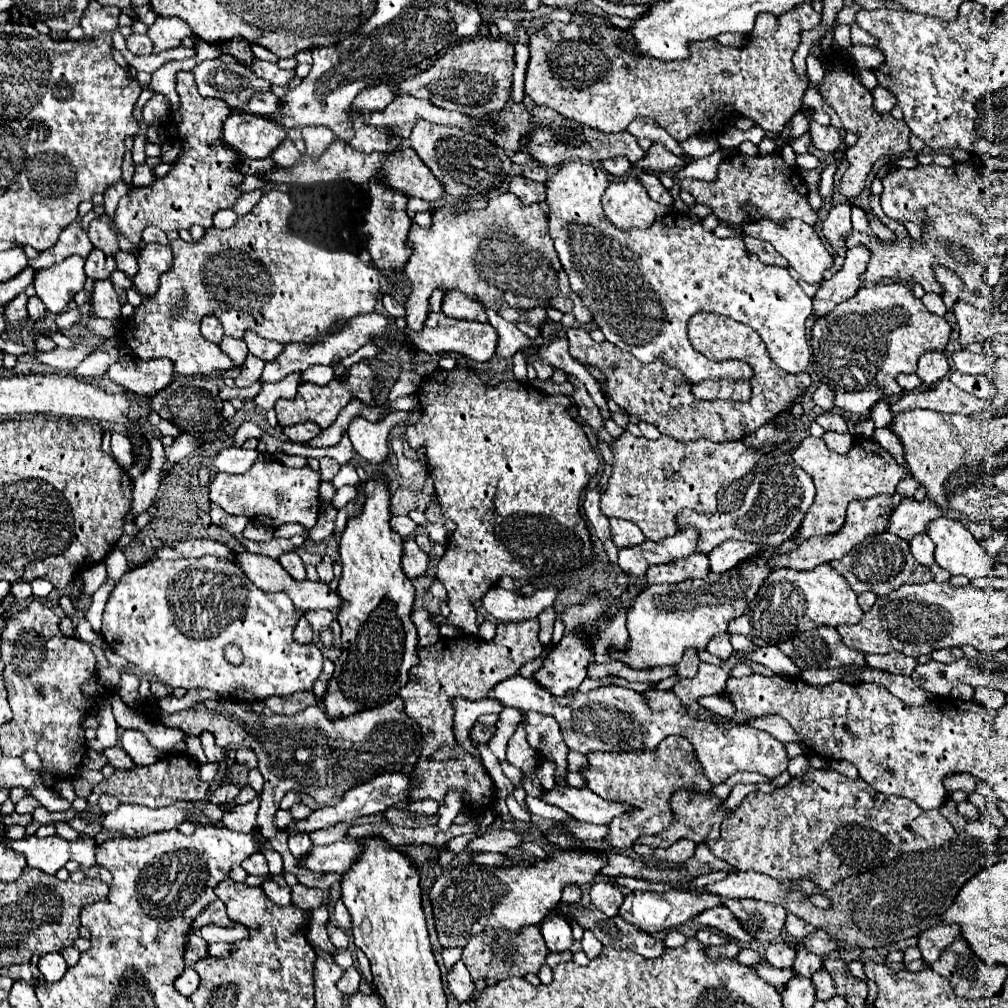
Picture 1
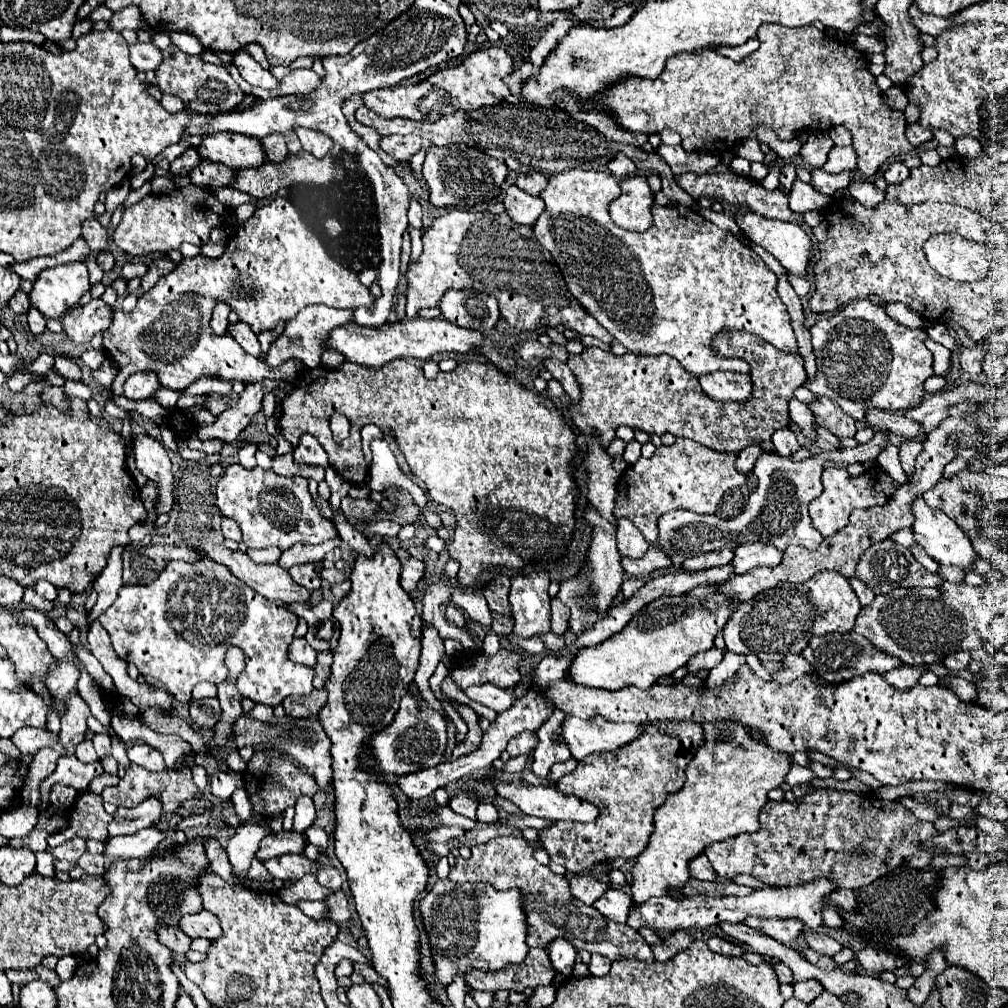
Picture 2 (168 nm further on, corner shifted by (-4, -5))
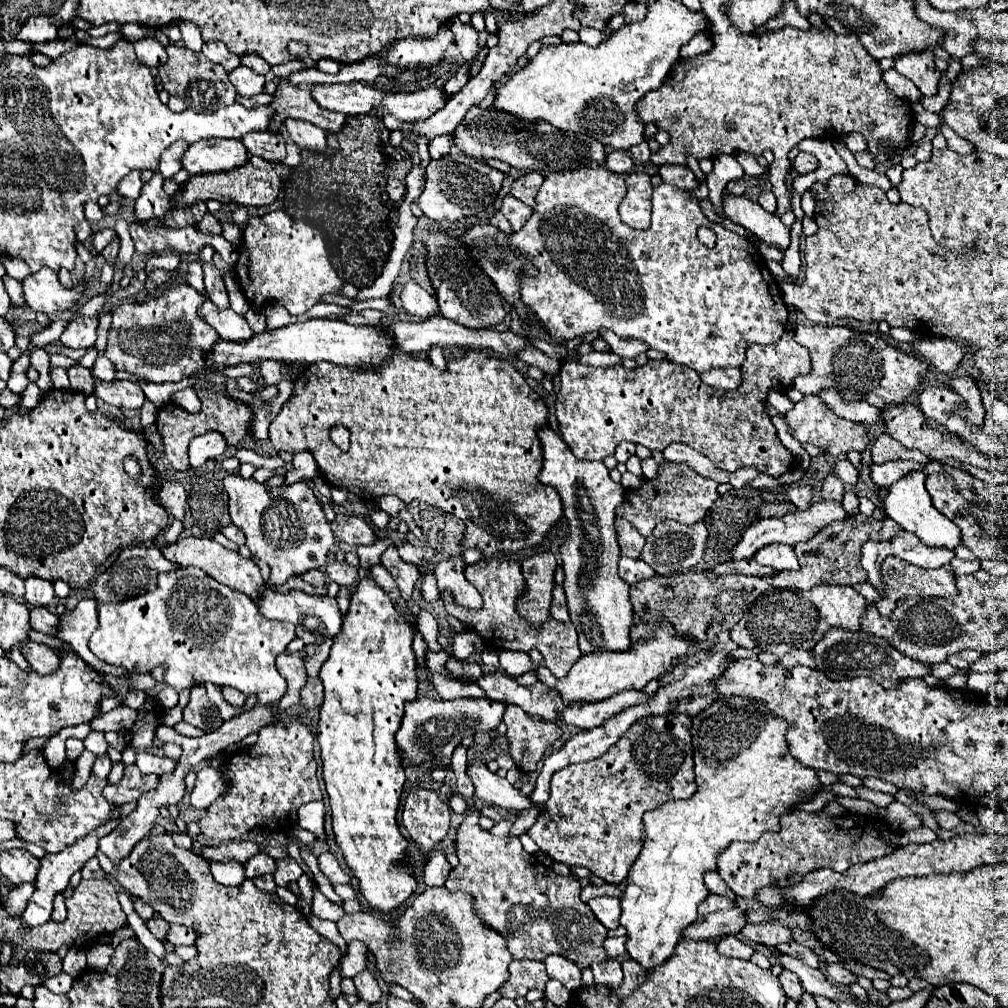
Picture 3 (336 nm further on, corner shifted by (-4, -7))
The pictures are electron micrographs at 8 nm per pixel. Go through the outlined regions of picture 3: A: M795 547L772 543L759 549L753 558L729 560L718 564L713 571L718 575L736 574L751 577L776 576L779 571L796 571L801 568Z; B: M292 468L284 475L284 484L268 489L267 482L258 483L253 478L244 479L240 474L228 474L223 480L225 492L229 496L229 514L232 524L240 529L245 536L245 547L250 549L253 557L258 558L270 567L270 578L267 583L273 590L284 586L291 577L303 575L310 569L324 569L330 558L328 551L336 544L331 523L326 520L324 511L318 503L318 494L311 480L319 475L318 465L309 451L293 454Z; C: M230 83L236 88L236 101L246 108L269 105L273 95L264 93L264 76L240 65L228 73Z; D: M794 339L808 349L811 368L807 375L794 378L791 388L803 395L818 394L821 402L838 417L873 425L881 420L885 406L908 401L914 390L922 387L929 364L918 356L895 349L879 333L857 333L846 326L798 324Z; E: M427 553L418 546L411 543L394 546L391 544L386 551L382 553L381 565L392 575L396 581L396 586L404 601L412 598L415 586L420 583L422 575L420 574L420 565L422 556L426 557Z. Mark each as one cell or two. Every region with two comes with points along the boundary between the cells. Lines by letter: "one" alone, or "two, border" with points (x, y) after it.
A: two, border (752, 558), (759, 564), (771, 566), (778, 571)
B: two, border (310, 483), (306, 479), (301, 479), (291, 484), (283, 485)
C: two, border (262, 92), (251, 96), (237, 95)
D: two, border (816, 393), (820, 389), (831, 386), (844, 398), (864, 400), (881, 409)
E: two, border (397, 546), (396, 550), (401, 558), (419, 566)

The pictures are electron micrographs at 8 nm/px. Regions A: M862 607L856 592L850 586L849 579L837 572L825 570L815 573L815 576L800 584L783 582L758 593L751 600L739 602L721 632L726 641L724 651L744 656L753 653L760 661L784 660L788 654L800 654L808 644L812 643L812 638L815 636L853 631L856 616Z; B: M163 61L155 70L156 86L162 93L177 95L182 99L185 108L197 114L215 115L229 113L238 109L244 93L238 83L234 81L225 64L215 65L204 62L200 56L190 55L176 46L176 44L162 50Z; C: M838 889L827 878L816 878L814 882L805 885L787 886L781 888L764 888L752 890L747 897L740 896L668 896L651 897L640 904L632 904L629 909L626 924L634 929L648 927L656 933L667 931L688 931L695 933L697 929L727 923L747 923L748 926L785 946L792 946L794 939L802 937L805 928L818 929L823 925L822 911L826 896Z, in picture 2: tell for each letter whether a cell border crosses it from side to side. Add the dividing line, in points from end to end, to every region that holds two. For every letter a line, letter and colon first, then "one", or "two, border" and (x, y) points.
A: one
B: one
C: two, border (745, 921), (750, 915), (766, 918), (786, 918), (792, 916), (799, 919), (805, 927)

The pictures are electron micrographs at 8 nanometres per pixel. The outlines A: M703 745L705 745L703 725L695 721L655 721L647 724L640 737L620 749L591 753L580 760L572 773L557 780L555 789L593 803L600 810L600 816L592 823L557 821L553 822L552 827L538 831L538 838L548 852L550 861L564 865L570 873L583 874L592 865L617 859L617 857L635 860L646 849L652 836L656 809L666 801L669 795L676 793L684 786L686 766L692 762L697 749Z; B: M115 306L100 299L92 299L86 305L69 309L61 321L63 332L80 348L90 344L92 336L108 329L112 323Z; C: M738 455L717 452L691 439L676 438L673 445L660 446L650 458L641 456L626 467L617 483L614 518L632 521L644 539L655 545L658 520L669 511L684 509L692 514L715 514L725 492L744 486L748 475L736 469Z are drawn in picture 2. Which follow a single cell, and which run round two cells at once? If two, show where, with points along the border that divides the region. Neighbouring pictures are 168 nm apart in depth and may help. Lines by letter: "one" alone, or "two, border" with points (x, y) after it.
A: one
B: one
C: one

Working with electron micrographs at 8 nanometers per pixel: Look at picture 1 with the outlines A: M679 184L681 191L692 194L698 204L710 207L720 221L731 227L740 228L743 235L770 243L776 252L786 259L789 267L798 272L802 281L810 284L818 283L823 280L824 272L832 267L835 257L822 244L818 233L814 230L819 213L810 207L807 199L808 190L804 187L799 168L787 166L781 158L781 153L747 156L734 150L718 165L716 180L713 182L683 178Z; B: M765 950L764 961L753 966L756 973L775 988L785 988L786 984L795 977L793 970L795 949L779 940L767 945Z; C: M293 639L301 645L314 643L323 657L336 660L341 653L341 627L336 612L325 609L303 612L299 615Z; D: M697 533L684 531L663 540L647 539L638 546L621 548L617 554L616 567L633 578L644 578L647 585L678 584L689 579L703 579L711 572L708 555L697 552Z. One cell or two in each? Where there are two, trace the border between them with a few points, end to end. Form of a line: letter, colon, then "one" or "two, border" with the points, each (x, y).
A: two, border (813, 227), (802, 219), (787, 217), (782, 222), (768, 218), (749, 220), (740, 228)
B: two, border (763, 961), (780, 969), (792, 967)
C: two, border (302, 614), (312, 630), (313, 642)
D: two, border (696, 551), (680, 559), (655, 564), (644, 574), (644, 577)

